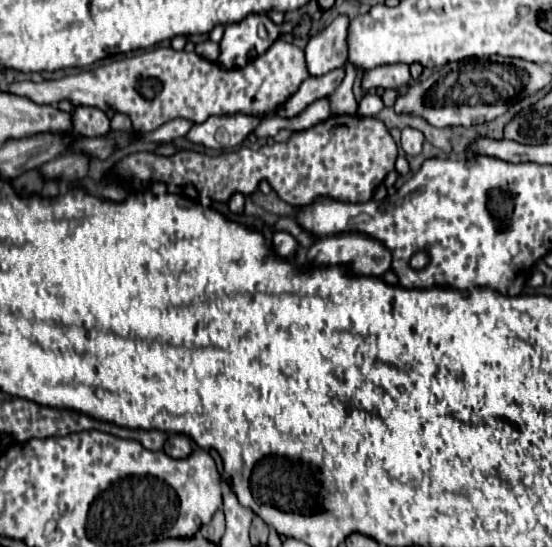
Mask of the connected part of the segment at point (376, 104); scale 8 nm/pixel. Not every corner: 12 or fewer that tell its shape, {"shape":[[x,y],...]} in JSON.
{"shape":[[365,93],[357,113],[375,117],[383,109],[381,97]]}

